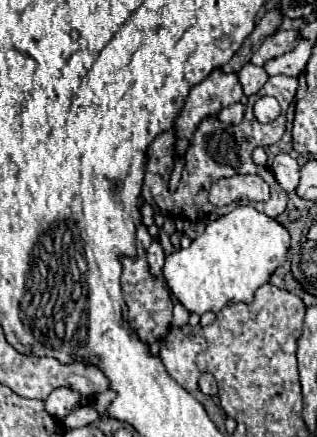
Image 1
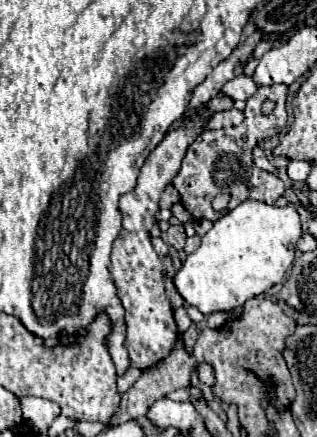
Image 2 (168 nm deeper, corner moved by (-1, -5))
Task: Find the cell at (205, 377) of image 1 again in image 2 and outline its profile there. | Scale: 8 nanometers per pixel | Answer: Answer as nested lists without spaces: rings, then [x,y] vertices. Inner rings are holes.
[[[200,364],[198,366],[198,378],[200,378],[200,382],[202,384],[206,384],[206,386],[214,386],[214,370],[212,370],[212,366],[210,364]]]

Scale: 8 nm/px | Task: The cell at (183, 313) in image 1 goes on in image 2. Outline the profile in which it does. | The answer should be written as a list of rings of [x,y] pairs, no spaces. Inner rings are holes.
[[[186,306],[176,308],[176,310],[174,310],[174,316],[176,316],[178,330],[180,330],[180,332],[186,332],[186,330],[188,330],[188,326],[192,324],[192,320],[190,320],[190,316],[188,316],[188,312],[186,312]]]

